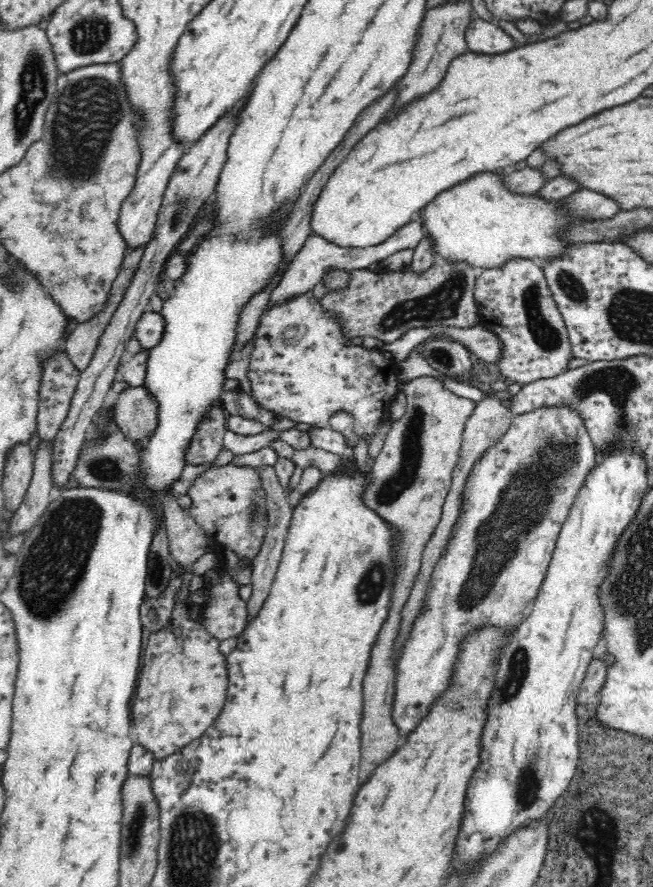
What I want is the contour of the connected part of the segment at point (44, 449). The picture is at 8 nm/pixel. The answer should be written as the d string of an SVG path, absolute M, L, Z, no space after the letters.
M41 442L35 454L33 477L26 496L7 524L7 537L27 533L46 512L50 502L52 483L52 446Z

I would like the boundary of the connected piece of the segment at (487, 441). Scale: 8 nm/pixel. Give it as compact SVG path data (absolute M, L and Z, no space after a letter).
M485 396L483 400L477 402L474 412L468 417L464 431L462 432L463 441L462 444L460 444L460 454L455 469L453 470L453 479L450 490L448 491L445 503L443 504L440 522L438 523L438 526L436 526L434 534L432 534L430 540L428 540L426 546L423 548L423 565L421 566L419 575L416 577L414 586L412 587L410 598L401 612L401 627L399 636L395 642L395 648L397 648L396 653L398 653L398 656L404 646L404 642L408 640L408 634L410 634L410 630L412 630L412 622L414 622L414 618L420 614L420 610L422 610L422 606L424 606L424 596L426 596L428 584L431 582L432 571L435 570L438 558L440 558L440 554L442 554L442 550L444 550L444 546L446 546L446 543L448 542L448 536L450 536L450 532L452 532L452 526L456 523L456 518L460 516L460 508L462 508L462 505L460 504L462 504L464 484L466 484L468 476L470 476L472 466L474 466L476 460L480 458L480 454L484 454L484 450L488 450L490 446L494 446L496 440L498 440L500 436L503 436L504 431L508 430L512 423L512 416L513 414L510 412L510 409L502 405L498 399L492 396Z

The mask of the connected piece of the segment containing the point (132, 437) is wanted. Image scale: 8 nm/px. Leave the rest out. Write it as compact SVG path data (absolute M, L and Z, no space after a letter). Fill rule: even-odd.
M145 385L123 390L113 410L123 436L138 447L147 445L149 438L158 430L159 404Z

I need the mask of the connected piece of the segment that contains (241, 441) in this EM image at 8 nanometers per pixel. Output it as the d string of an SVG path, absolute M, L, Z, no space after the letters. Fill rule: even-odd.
M283 417L276 424L266 427L262 433L256 435L242 436L228 430L223 438L223 446L228 450L232 450L236 455L250 454L250 452L256 452L268 447L271 442L279 439L282 432L286 432L286 430L290 430L294 426L296 426L296 422Z

